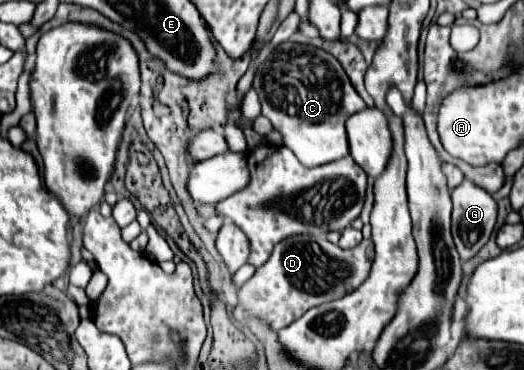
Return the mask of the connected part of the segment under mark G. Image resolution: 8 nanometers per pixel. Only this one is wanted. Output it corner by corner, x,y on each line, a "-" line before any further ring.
462,181
462,185
458,185
454,191
452,191
452,203
454,203
454,209
452,209
452,237
454,237
454,243
456,243
456,249
460,253
460,259
466,261
470,257
474,257
482,245
486,245
494,225
496,225
496,213
498,213
498,207
496,207
496,201
490,197
490,193
486,193
484,189
476,187
474,183
470,181

